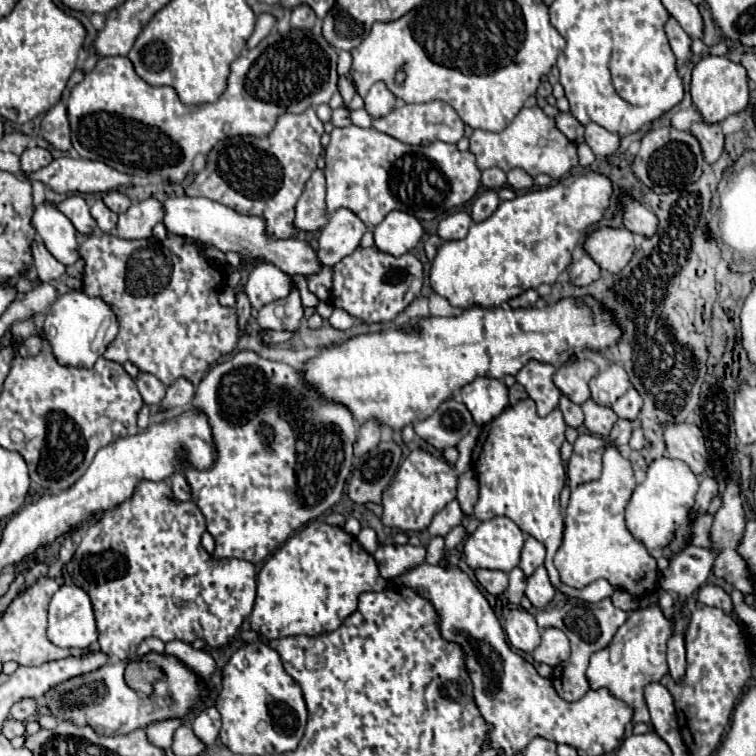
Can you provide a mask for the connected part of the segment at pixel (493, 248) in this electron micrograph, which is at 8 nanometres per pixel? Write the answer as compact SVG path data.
M579 172L555 186L501 202L493 216L469 228L465 240L445 242L439 248L431 266L431 288L459 308L495 308L529 288L555 284L573 262L573 250L603 218L611 200L613 184L607 176Z

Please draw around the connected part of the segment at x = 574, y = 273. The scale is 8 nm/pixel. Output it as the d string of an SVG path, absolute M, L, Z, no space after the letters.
M589 256L577 258L569 270L569 282L573 282L575 286L589 286L599 278L601 278L601 268Z

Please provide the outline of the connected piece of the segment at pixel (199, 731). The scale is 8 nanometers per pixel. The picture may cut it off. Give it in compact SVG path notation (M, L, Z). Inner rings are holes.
M215 706L203 708L193 720L193 730L195 730L197 738L203 740L205 744L213 744L217 740L219 726L221 726L221 722L219 722L219 712Z

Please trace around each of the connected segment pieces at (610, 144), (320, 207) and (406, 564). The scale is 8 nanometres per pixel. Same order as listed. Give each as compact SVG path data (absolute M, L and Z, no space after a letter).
M589 122L585 126L585 142L589 144L589 148L597 154L597 156L611 156L621 142L621 136L615 132L609 132L605 128L601 128L595 122Z
M315 170L305 184L305 190L297 202L295 226L303 232L313 232L325 226L327 210L325 210L325 174L323 170Z
M389 544L389 546L379 546L373 554L379 574L385 580L391 580L409 568L417 566L419 562L425 560L425 546L399 546L399 544Z

